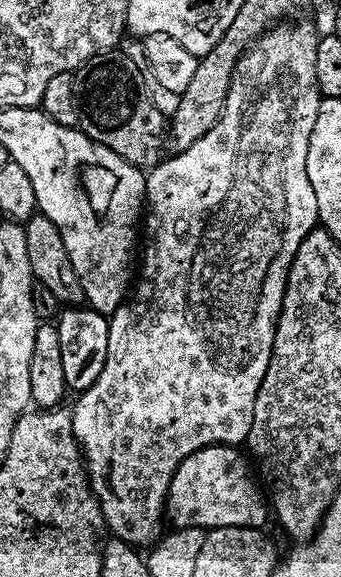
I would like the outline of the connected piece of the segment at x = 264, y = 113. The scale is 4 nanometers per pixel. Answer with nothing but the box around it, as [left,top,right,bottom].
[71,21,323,547]

